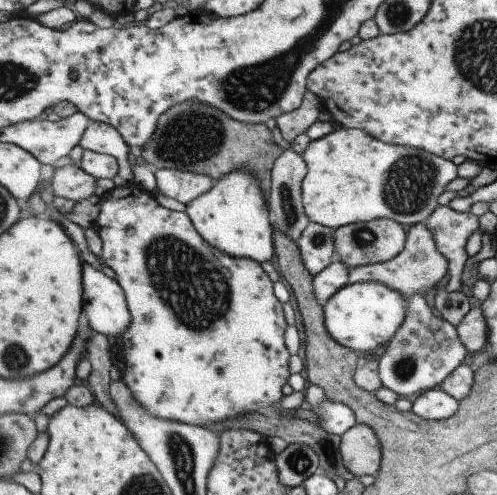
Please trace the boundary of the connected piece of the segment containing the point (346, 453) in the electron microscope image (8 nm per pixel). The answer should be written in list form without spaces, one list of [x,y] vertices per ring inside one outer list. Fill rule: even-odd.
[[[356,423],[348,432],[341,436],[339,453],[343,458],[344,466],[351,476],[360,478],[362,475],[370,474],[376,476],[381,467],[381,444],[375,429],[364,423]]]

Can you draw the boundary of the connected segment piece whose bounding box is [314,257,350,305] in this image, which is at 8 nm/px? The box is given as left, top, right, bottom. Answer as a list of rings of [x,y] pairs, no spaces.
[[[336,257],[330,266],[314,276],[315,296],[321,305],[325,305],[336,291],[349,283],[349,268]]]

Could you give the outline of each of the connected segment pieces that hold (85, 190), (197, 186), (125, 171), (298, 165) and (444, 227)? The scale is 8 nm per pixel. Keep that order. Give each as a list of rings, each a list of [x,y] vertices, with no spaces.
[[[70,164],[56,169],[51,190],[57,196],[80,202],[96,194],[98,180],[82,167]]]
[[[159,169],[155,172],[160,191],[185,205],[198,199],[199,196],[206,195],[216,183],[212,176],[206,173],[180,169]]]
[[[92,121],[80,144],[85,150],[115,156],[121,164],[120,172],[115,176],[116,188],[124,188],[134,183],[134,161],[130,155],[130,143],[113,124]]]
[[[288,149],[275,164],[273,171],[273,187],[271,188],[271,212],[275,226],[287,233],[297,243],[303,238],[307,228],[311,226],[312,219],[307,213],[303,195],[303,184],[307,179],[310,165],[306,157]]]
[[[440,205],[425,220],[424,224],[432,231],[440,252],[448,259],[449,279],[445,288],[460,291],[463,287],[462,272],[466,266],[466,242],[471,234],[479,230],[478,217],[471,211],[453,211],[448,205]]]

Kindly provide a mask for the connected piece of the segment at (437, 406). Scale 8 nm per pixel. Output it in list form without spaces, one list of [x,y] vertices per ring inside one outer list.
[[[436,387],[420,394],[414,400],[410,414],[413,417],[428,420],[444,420],[444,418],[450,418],[452,414],[456,414],[458,408],[459,401]]]

